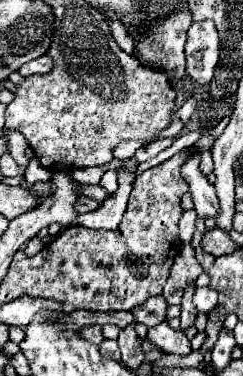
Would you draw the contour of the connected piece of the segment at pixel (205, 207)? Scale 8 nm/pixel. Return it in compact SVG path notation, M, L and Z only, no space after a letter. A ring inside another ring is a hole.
M199 150L197 152L189 152L189 160L185 160L185 164L181 166L181 176L185 176L185 182L187 182L189 192L193 196L195 212L199 216L203 216L203 218L207 218L207 216L213 218L219 212L215 186L209 184L207 176L199 168L199 162L201 162Z

